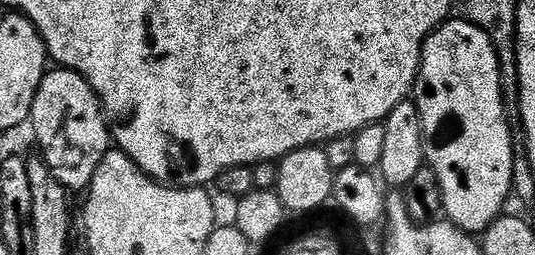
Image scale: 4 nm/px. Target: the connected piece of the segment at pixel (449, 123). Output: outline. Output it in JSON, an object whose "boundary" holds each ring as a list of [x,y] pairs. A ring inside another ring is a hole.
{"boundary":[[[453,21],[442,22],[423,44],[415,101],[423,124],[425,160],[435,176],[439,176],[439,188],[443,188],[444,217],[465,233],[477,236],[502,217],[501,209],[513,194],[513,137],[505,115],[501,65],[493,41],[475,23]]]}

